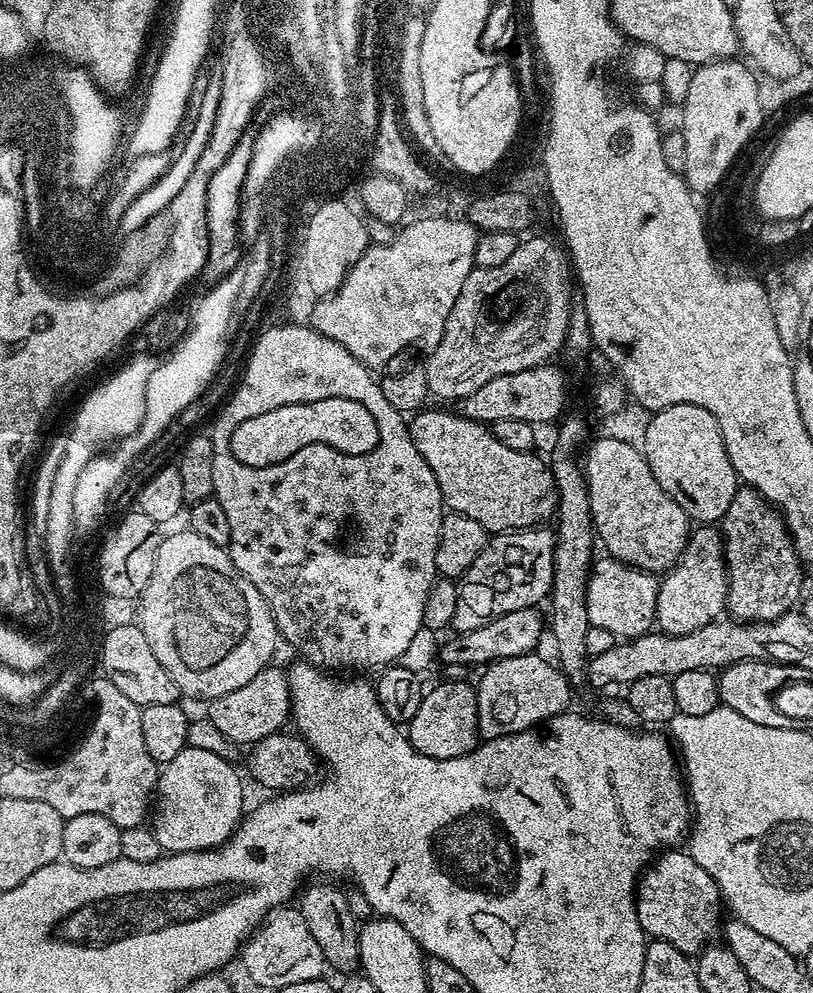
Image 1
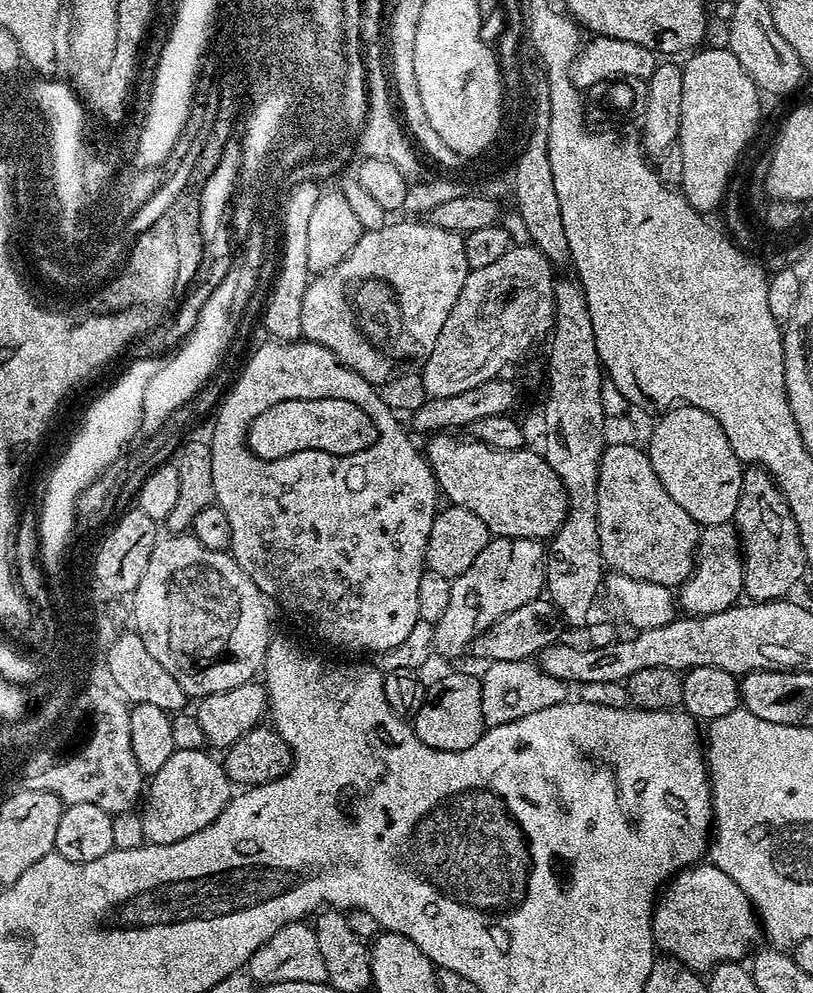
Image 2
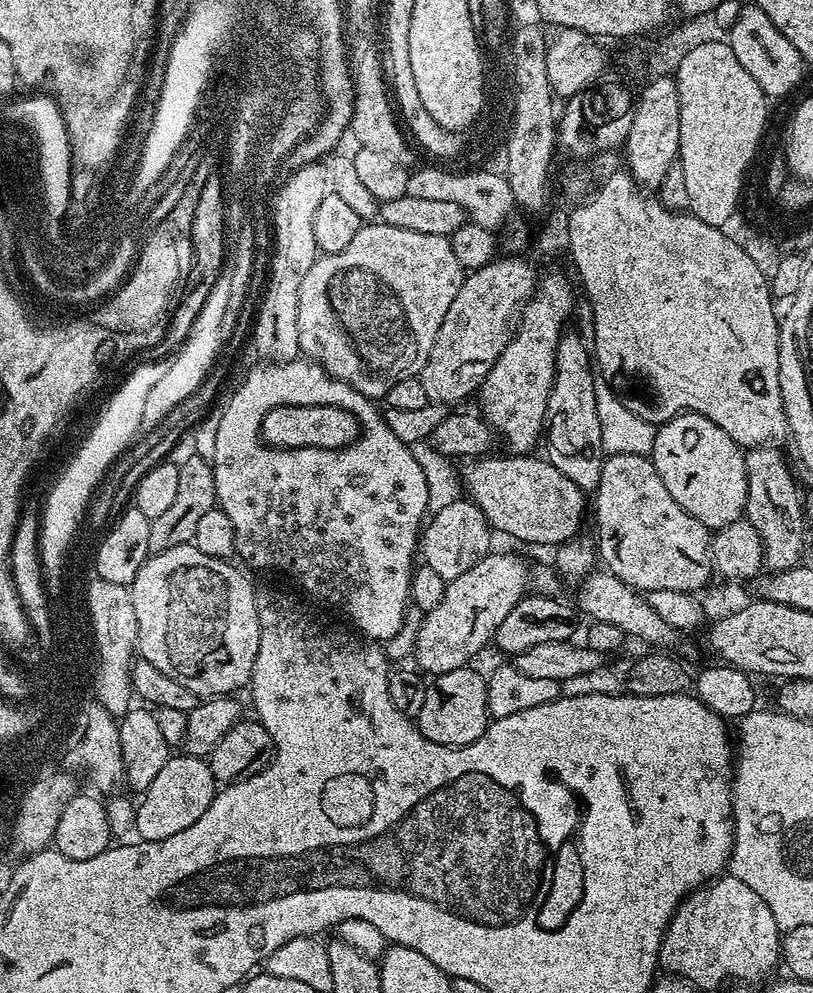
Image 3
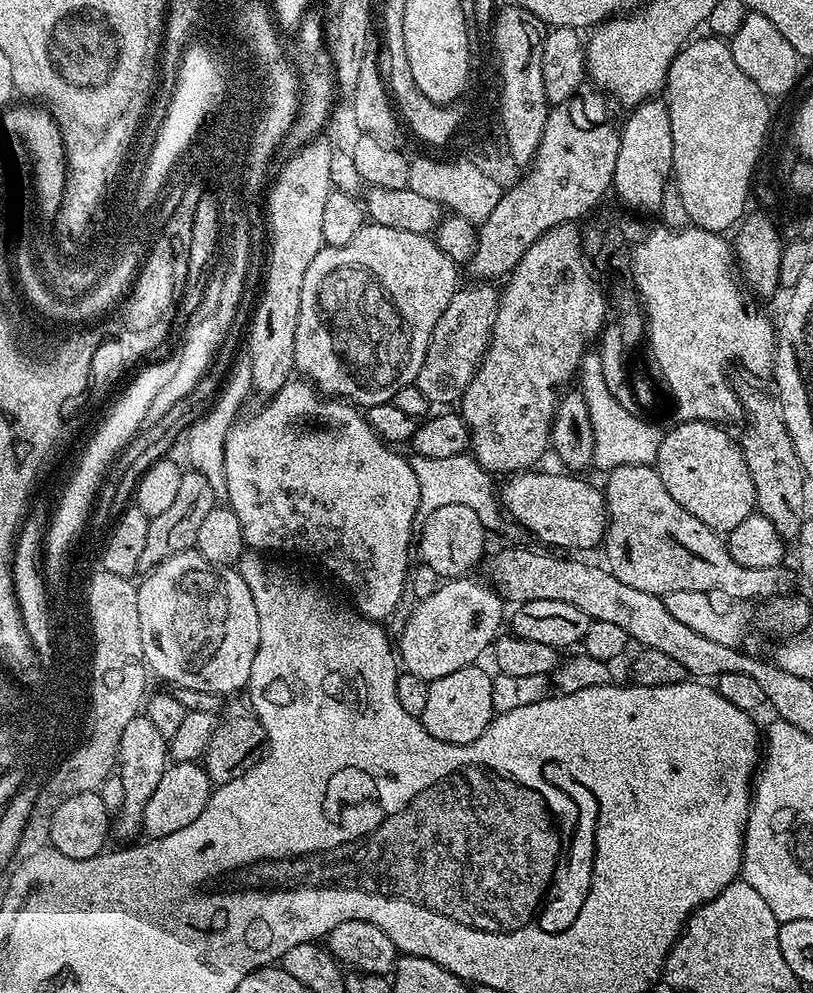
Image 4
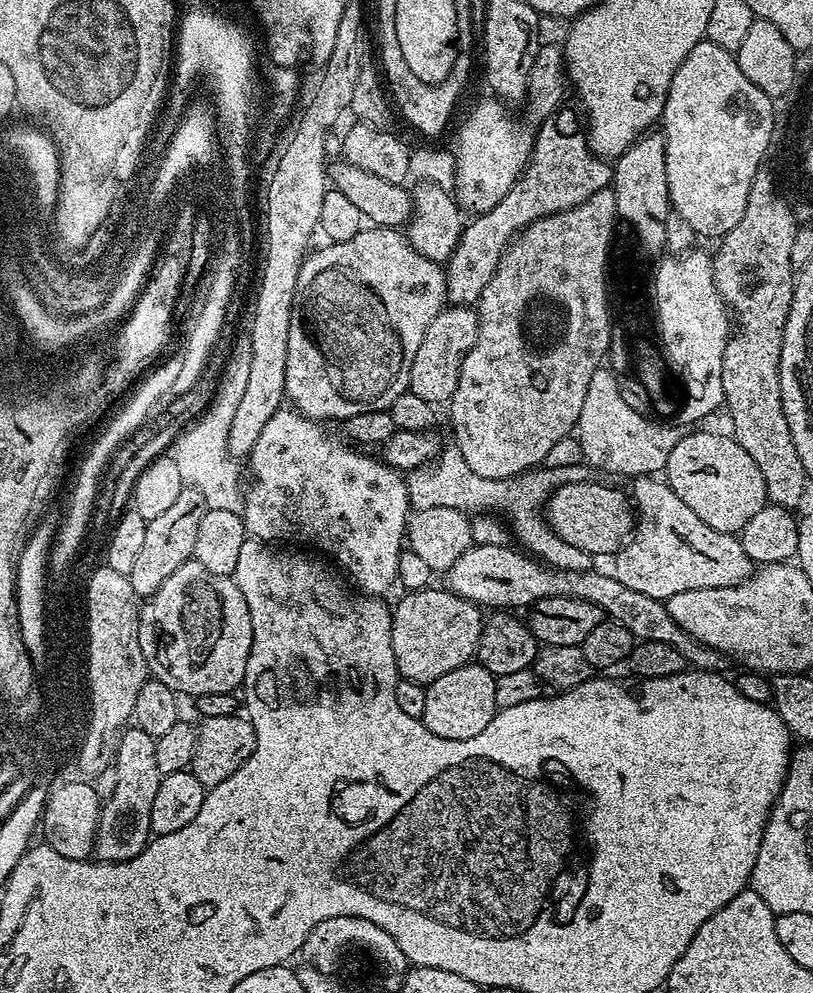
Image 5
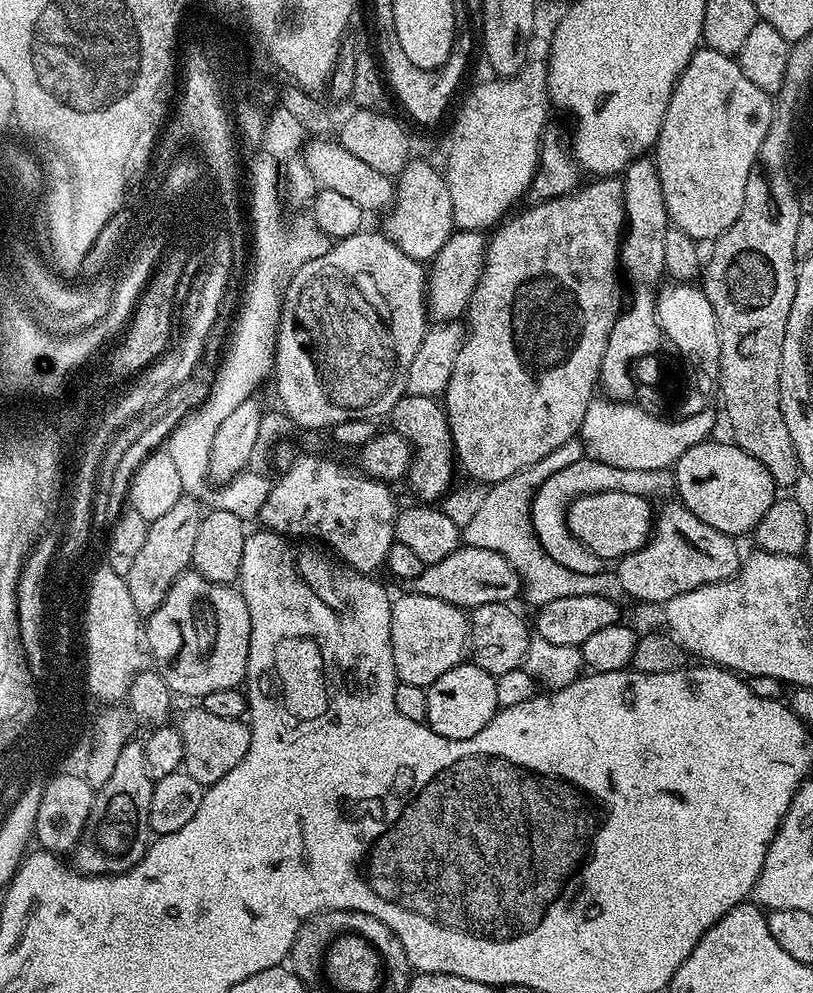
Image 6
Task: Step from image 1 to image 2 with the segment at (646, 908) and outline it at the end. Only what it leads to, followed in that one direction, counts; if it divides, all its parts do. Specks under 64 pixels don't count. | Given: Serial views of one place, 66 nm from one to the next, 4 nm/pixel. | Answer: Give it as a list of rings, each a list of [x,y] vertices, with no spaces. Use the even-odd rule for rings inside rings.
[[[701,862],[676,873],[659,893],[652,909],[655,947],[659,951],[661,948],[665,957],[675,958],[697,974],[707,974],[717,964],[743,961],[743,956],[747,957],[757,947],[759,936],[762,924],[750,898],[730,874],[722,874],[711,862]]]

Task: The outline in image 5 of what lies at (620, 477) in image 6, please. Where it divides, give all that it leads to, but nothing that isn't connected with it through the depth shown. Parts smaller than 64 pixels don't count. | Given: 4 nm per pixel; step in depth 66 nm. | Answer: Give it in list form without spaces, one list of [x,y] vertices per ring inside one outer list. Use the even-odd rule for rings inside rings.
[[[448,446],[431,464],[407,473],[406,492],[408,506],[412,512],[430,510],[434,506],[446,506],[469,514],[495,514],[507,521],[511,535],[520,539],[519,547],[535,559],[550,568],[586,572],[593,567],[593,557],[589,556],[586,550],[578,550],[578,546],[570,546],[570,542],[562,542],[562,538],[558,538],[558,534],[552,531],[542,509],[555,488],[587,480],[589,476],[589,469],[581,463],[557,468],[540,466],[535,470],[521,472],[519,476],[513,476],[510,480],[482,478],[474,474],[474,470],[470,470],[466,458],[462,458],[462,450]]]

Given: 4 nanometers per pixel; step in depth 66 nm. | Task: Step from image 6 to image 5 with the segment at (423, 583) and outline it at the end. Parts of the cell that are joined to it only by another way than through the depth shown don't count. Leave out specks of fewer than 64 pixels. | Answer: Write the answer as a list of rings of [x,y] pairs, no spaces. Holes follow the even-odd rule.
[[[473,543],[472,547],[466,550],[466,554],[462,554],[462,558],[458,558],[458,562],[454,562],[454,566],[448,568],[446,573],[448,591],[458,594],[462,598],[466,598],[488,610],[520,610],[516,608],[524,607],[524,609],[527,609],[547,596],[569,596],[575,600],[585,600],[594,606],[598,606],[615,624],[626,626],[626,630],[630,630],[630,634],[637,641],[649,640],[650,642],[673,644],[683,654],[685,661],[693,669],[702,672],[723,673],[725,671],[724,663],[726,663],[726,657],[724,653],[713,648],[707,648],[705,644],[700,644],[690,634],[686,634],[686,630],[682,630],[682,626],[678,626],[678,622],[674,622],[674,618],[670,618],[668,605],[665,601],[649,598],[647,594],[638,594],[638,590],[630,590],[630,586],[622,586],[622,582],[618,582],[615,575],[608,573],[607,576],[604,572],[596,572],[597,570],[575,572],[574,570],[550,568],[519,547],[508,547],[507,543],[498,545]]]

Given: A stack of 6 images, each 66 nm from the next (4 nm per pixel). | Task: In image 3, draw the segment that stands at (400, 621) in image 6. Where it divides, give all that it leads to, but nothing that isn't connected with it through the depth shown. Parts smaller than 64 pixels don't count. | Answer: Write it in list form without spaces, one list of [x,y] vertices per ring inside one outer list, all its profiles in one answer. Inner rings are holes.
[[[499,550],[489,552],[488,555],[483,556],[474,566],[470,566],[470,570],[466,570],[466,574],[458,574],[458,578],[448,581],[446,594],[442,598],[442,602],[438,602],[438,606],[434,606],[434,610],[423,613],[422,619],[424,619],[424,621],[421,622],[420,629],[416,632],[416,660],[420,663],[420,665],[418,665],[419,671],[424,674],[432,672],[431,675],[433,677],[438,677],[442,674],[446,674],[450,670],[458,670],[459,668],[471,665],[473,663],[472,659],[474,659],[487,644],[491,645],[493,643],[498,626],[502,626],[502,621],[505,620],[506,614],[510,614],[510,610],[514,610],[516,603],[524,599],[529,588],[530,567],[528,568],[527,562],[524,561],[522,557],[515,556],[512,552],[499,552]]]

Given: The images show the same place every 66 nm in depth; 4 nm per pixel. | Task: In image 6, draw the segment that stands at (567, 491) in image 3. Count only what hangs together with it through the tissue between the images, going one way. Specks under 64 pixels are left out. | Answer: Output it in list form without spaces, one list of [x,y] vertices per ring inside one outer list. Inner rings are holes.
[[[618,490],[609,492],[595,492],[579,496],[568,508],[568,528],[600,560],[605,562],[618,562],[624,556],[634,554],[647,540],[652,537],[654,527],[654,508],[651,508],[649,497],[639,496],[638,494],[626,494]]]

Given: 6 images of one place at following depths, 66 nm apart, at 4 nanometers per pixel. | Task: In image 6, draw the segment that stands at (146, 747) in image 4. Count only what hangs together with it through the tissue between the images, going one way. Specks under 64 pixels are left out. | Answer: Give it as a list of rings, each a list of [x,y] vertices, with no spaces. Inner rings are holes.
[[[133,738],[122,747],[122,752],[115,763],[111,777],[106,784],[92,797],[92,809],[88,815],[86,826],[82,830],[80,840],[70,853],[71,863],[77,872],[85,876],[115,876],[118,872],[130,870],[143,858],[150,843],[148,815],[150,814],[150,798],[152,797],[153,777],[148,774],[146,766],[146,750],[139,739]]]

